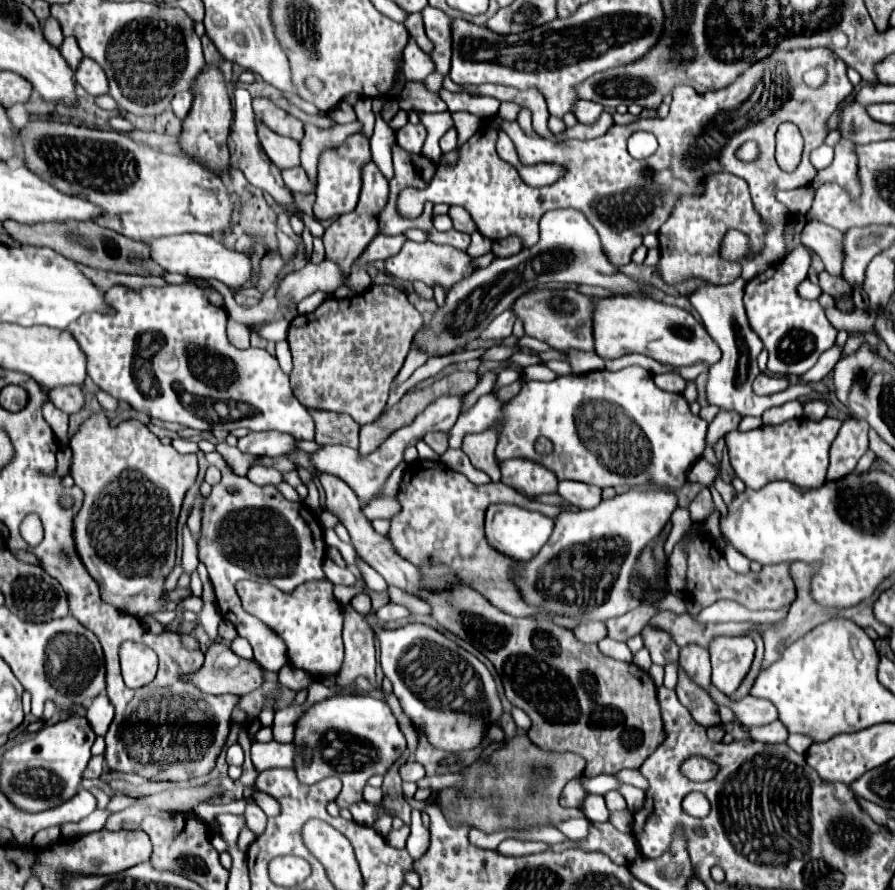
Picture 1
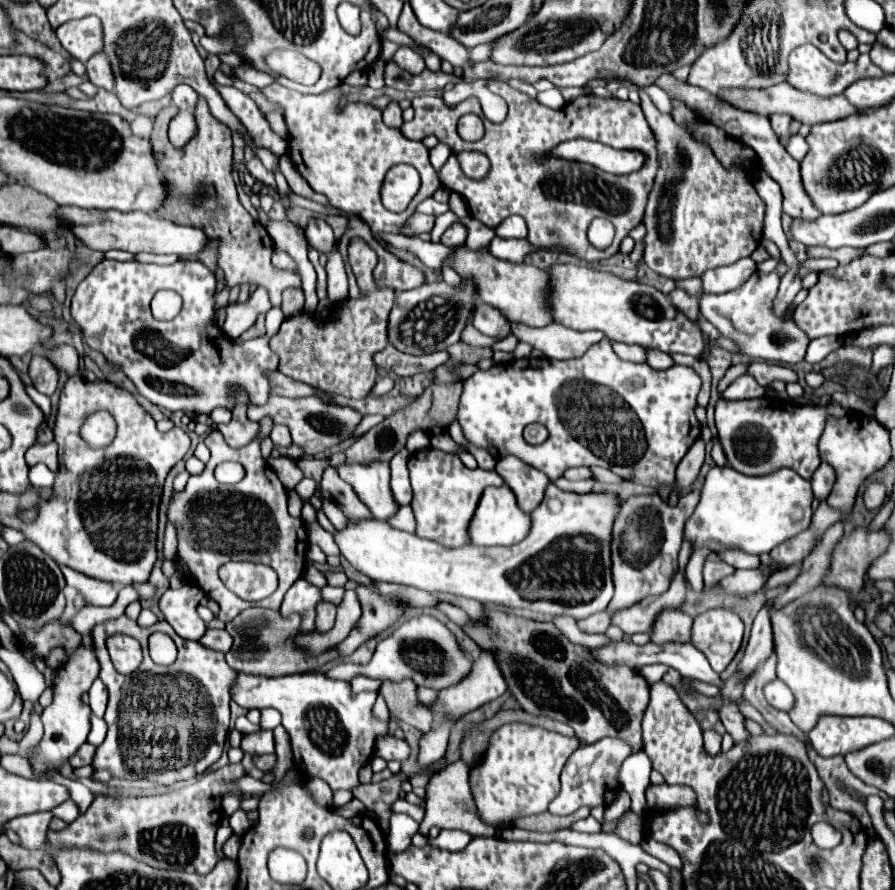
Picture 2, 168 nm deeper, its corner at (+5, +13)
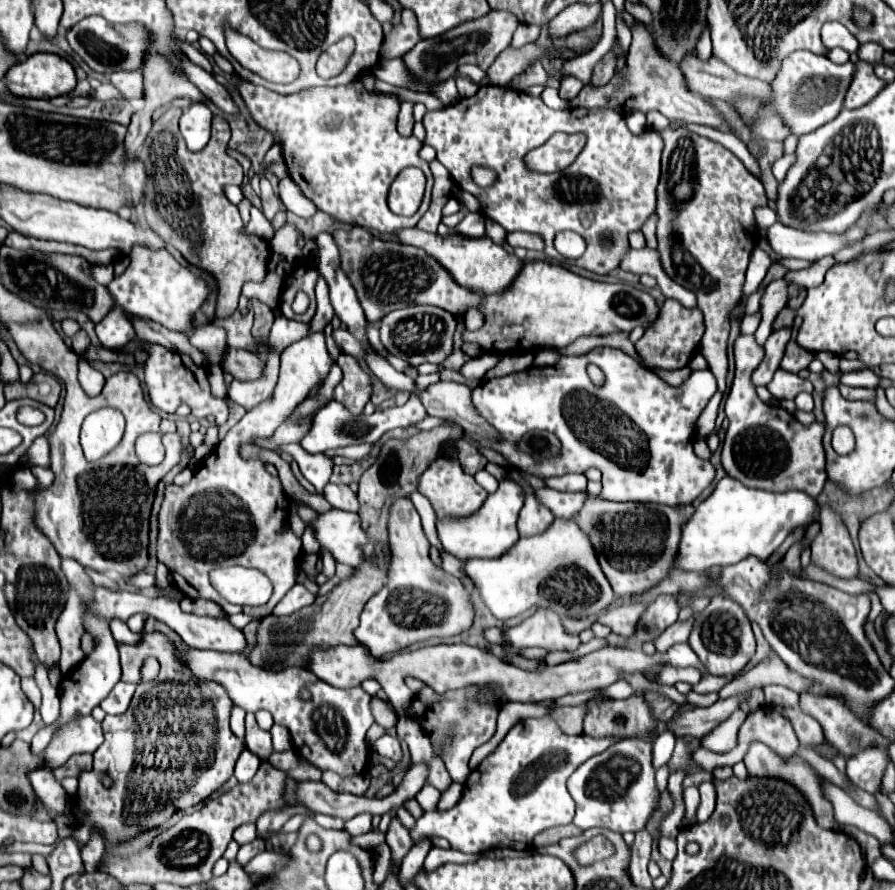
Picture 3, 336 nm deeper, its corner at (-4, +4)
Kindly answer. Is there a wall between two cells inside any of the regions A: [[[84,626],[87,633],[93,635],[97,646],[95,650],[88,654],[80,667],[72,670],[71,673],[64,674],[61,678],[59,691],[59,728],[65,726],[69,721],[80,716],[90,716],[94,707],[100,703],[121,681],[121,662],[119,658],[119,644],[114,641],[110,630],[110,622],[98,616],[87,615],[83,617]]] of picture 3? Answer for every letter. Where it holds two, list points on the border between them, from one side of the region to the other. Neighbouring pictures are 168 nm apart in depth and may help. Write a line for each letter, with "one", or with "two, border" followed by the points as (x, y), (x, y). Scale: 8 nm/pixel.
A: one

